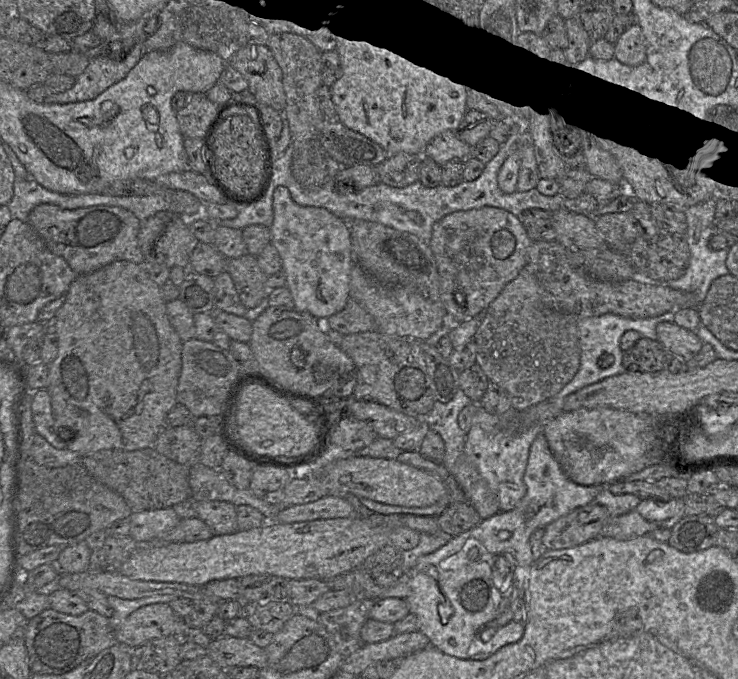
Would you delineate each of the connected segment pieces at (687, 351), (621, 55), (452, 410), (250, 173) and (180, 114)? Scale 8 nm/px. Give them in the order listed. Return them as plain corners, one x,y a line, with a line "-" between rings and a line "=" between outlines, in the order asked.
661,322
656,327
657,341
665,351
672,352
685,363
691,361
701,350
703,342
698,335
674,322
=
637,22
626,30
614,44
614,58
629,65
639,65
646,61
647,42
=
459,389
449,402
442,403
435,401
433,409
423,421
428,425
430,430
434,430
442,437
445,444
445,454
441,461
463,490
466,501
474,507
483,520
495,515
500,509
497,495
480,475
465,452
466,434
458,425
458,415
470,403
471,400
469,397
=
233,107
229,109
224,113
222,121
211,138
214,172
217,178
230,191
245,198
258,195
266,184
266,157
257,125
250,116
260,122
257,112
252,108
=
205,92
193,93
188,103
176,112
184,137
201,138
205,145
220,110
209,100

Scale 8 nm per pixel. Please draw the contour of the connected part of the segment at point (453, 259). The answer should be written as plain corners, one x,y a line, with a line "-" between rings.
485,206
479,209
456,211
438,220
433,225
428,243
437,263
440,301
447,313
447,321
460,324
465,320
481,316
505,285
527,265
532,242
521,219
498,207

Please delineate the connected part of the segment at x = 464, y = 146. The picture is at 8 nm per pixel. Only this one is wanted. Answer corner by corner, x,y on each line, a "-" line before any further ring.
446,130
435,136
424,149
424,157
432,159
440,166
452,159
465,161
471,155
472,147
452,130

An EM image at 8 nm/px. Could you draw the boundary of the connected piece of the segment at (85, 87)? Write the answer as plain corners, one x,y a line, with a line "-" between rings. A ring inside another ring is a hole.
143,43
134,48
123,61
116,61
101,55
90,57
84,72
76,77
71,89
62,93
52,93
43,104
67,104
92,100
111,85
119,82
140,61

